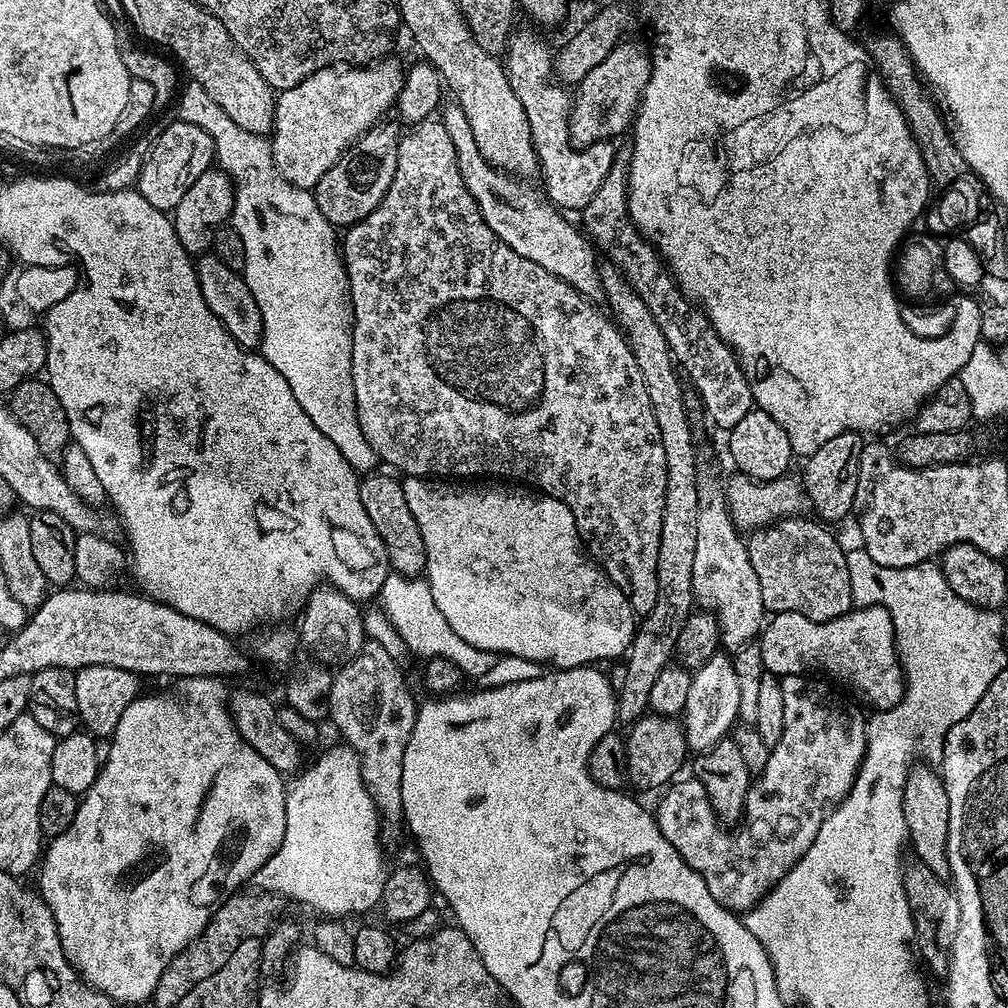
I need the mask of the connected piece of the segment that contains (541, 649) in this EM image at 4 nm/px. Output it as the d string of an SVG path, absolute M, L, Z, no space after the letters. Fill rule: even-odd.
M404 476L402 483L406 506L422 530L430 594L463 642L502 656L530 658L530 662L553 669L596 666L599 660L627 653L638 617L626 594L589 557L580 543L574 514L562 502L508 482L449 482Z

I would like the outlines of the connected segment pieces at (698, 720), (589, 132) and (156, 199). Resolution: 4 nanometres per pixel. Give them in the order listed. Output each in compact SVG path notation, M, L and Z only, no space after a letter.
M717 654L706 662L706 666L692 672L690 690L686 694L686 706L682 713L684 737L693 753L704 752L719 740L725 739L738 723L740 712L740 676L732 665L732 660Z
M632 39L621 40L614 46L614 50L610 50L610 54L606 54L606 58L602 62L598 62L598 66L594 66L594 70L590 70L590 74L586 74L586 78L582 78L577 91L580 93L575 93L572 111L568 114L568 133L573 144L587 146L603 140L611 141L616 138L612 136L620 136L623 132L625 135L631 129L640 106L640 99L646 90L646 82L650 82L652 73L649 45L647 43L639 44L638 41Z
M179 118L173 120L173 124L168 124L161 130L160 137L152 144L152 149L147 149L138 181L142 198L146 198L150 206L166 213L171 213L178 206L178 202L182 202L186 190L194 186L194 181L213 167L216 154L214 142L210 134L206 134L206 130Z

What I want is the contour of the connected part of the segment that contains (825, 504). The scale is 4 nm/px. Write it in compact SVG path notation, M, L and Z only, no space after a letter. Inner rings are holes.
M843 432L838 434L838 438L830 438L830 442L823 444L813 456L803 461L802 483L806 500L821 521L840 520L847 512L849 515L853 511L858 490L858 466L865 443L865 437L861 433Z

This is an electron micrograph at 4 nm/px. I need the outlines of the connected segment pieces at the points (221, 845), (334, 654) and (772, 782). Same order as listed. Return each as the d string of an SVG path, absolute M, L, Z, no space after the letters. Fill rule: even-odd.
M189 676L183 681L184 684L180 688L180 692L176 692L173 696L147 696L141 694L136 700L130 702L126 710L118 721L116 731L110 737L108 752L103 757L100 765L100 773L94 778L94 786L90 786L88 792L83 793L78 810L74 814L74 822L70 822L70 830L66 830L62 834L51 837L47 841L46 847L42 852L42 859L38 864L38 873L40 872L40 885L38 891L42 899L46 902L46 906L50 910L50 914L54 914L54 922L58 926L58 934L62 942L62 950L66 954L66 958L74 966L74 970L79 974L81 980L85 984L89 984L91 988L97 988L102 994L106 994L117 1005L120 1004L140 1004L151 1001L153 994L156 993L158 986L158 978L162 978L162 974L166 970L166 966L170 966L170 962L184 948L188 948L195 939L205 935L208 923L216 912L217 908L235 893L239 893L245 887L244 883L251 881L255 877L256 872L261 868L274 853L282 846L282 838L286 834L286 780L281 772L274 770L274 766L270 766L270 762L266 762L266 758L262 758L262 754L258 754L258 750L254 750L254 746L250 746L238 734L236 723L232 720L230 711L230 688L227 688L225 681L218 676Z
M323 583L313 590L304 603L300 624L298 623L298 640L311 659L329 666L343 666L358 654L366 639L364 633L364 615L361 605L351 600L342 590Z
M808 674L785 676L781 679L786 726L782 730L782 738L770 749L762 773L764 800L749 799L744 808L742 823L735 829L736 836L731 836L728 833L731 831L716 817L716 811L710 806L710 798L706 794L706 786L702 786L702 782L694 778L680 778L667 785L663 789L664 797L661 798L660 805L654 808L658 830L662 830L666 842L670 842L674 850L678 850L685 864L702 874L702 882L706 882L706 887L710 889L710 894L714 894L716 901L723 908L731 908L737 914L756 907L760 899L803 858L806 850L810 850L830 809L848 795L860 773L860 764L868 745L865 713L860 713L850 701L843 700L831 688L831 683L828 685L823 682L828 683Z

